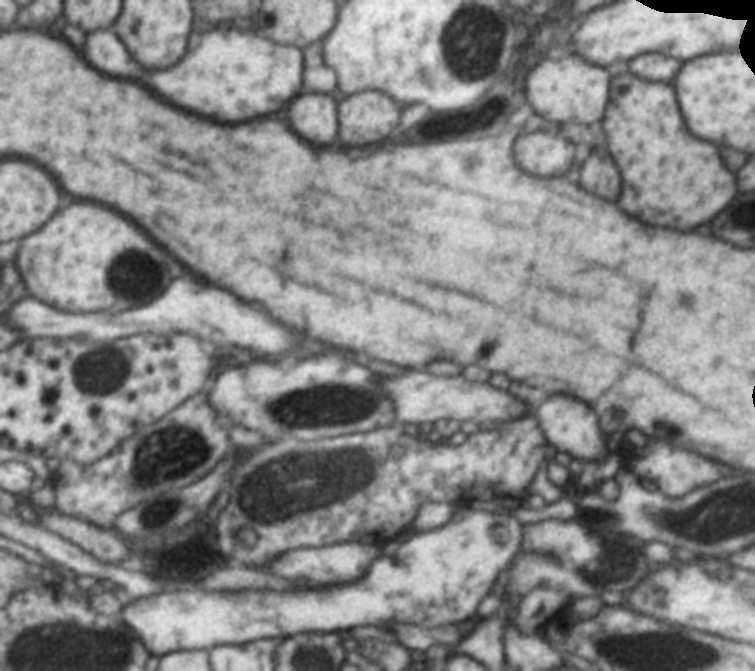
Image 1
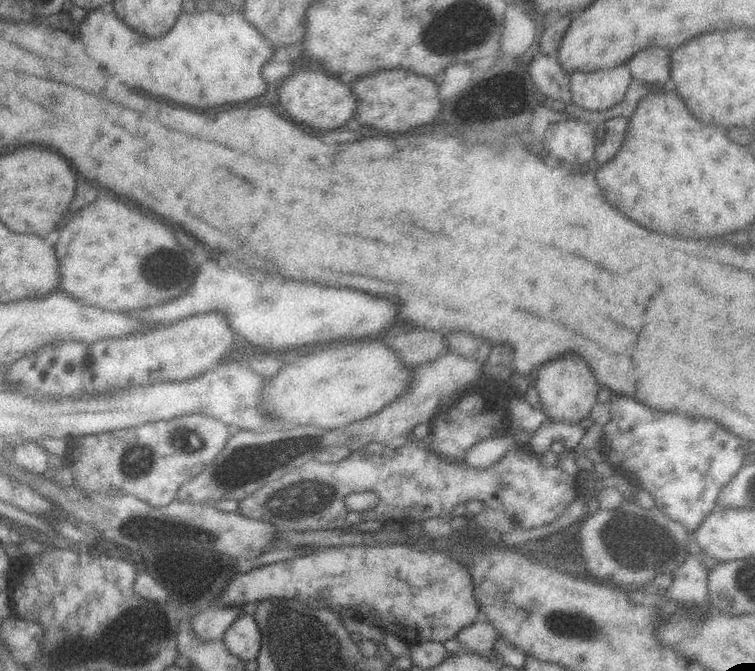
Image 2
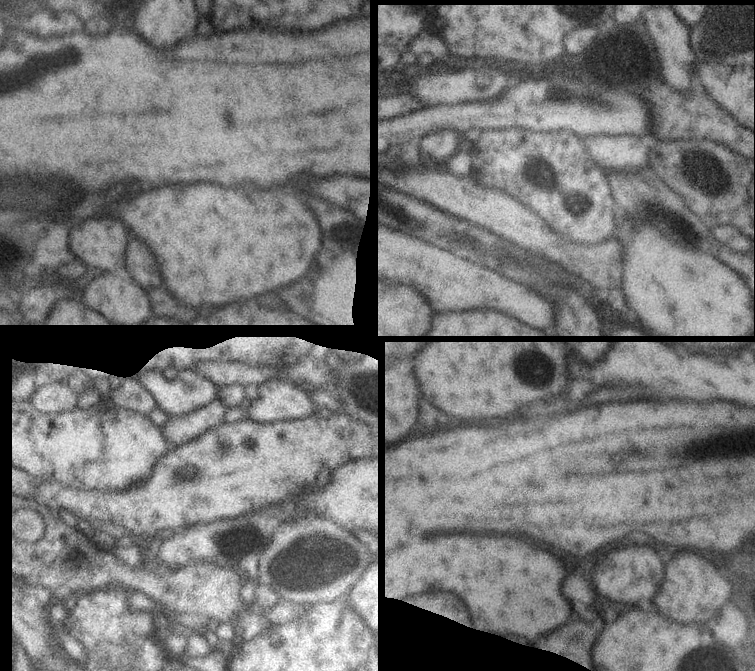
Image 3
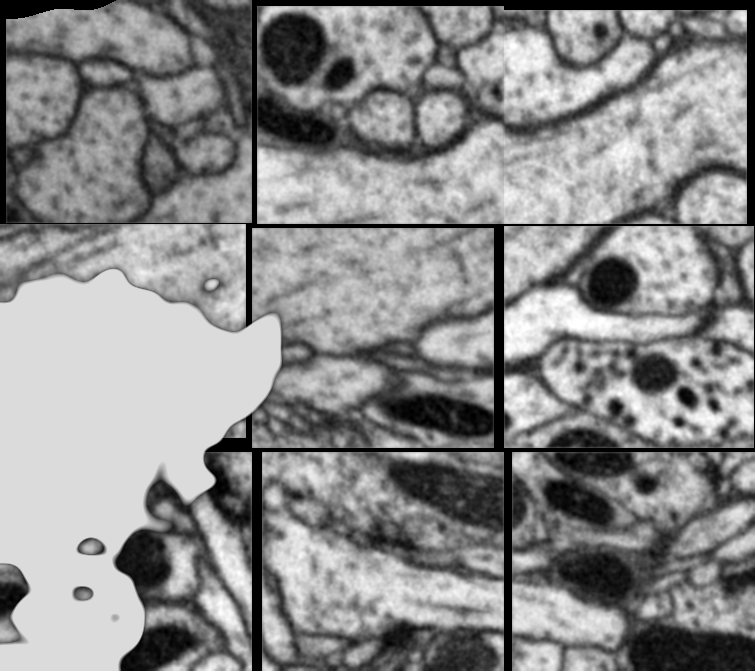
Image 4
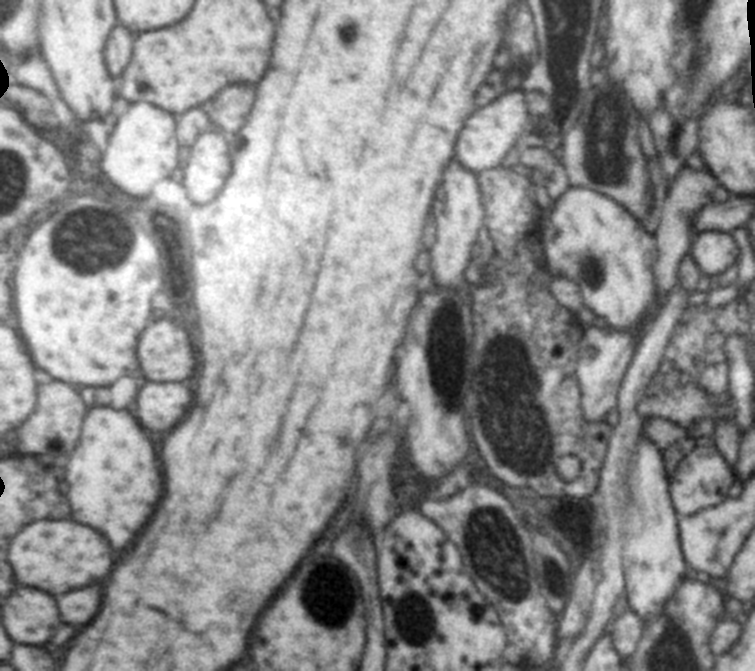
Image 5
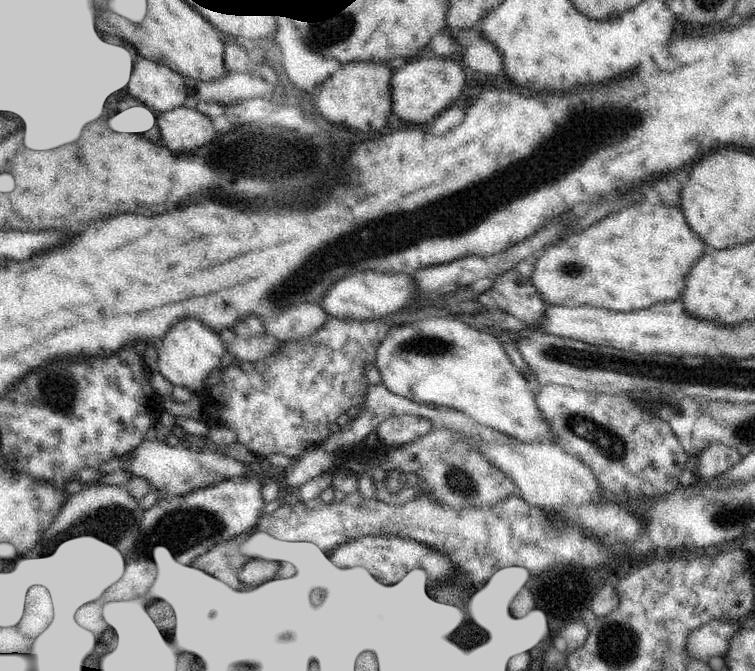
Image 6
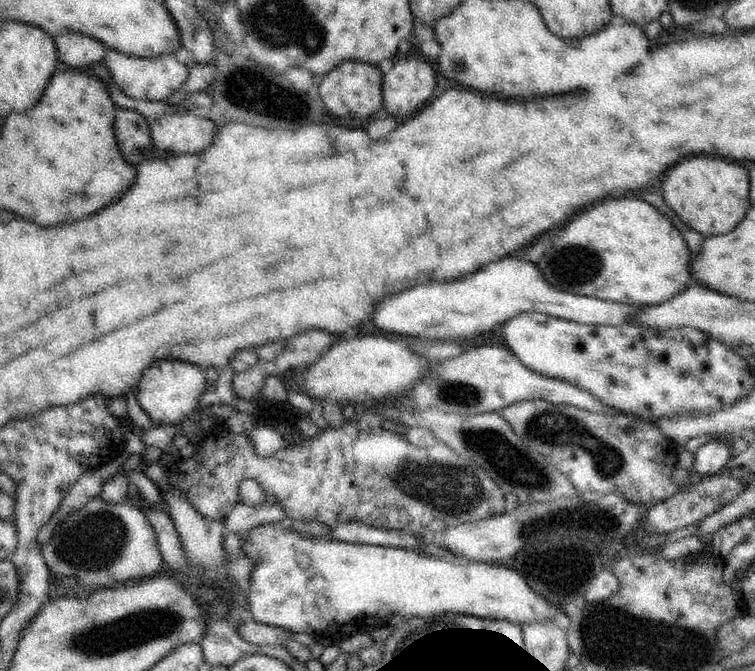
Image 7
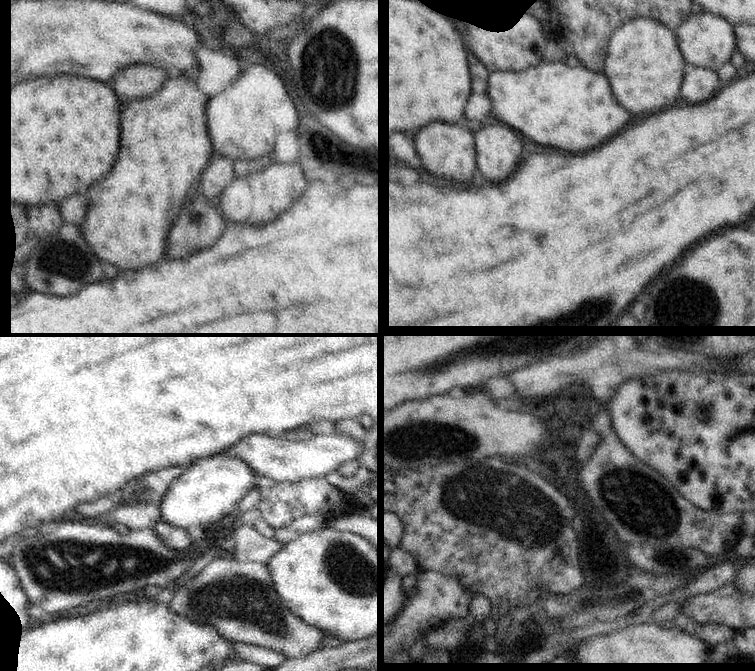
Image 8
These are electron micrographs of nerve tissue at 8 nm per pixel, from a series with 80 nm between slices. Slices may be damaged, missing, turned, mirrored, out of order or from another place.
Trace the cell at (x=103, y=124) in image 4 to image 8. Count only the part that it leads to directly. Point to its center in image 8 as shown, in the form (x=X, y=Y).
(x=165, y=145)

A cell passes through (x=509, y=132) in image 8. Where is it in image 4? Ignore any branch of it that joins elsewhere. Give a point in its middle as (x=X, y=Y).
(x=440, y=117)

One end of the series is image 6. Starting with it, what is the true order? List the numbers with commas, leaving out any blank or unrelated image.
6, 3, 2, 7, 4, 1, 5, 8

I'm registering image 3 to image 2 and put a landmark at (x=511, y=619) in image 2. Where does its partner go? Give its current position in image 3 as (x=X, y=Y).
(x=200, y=455)

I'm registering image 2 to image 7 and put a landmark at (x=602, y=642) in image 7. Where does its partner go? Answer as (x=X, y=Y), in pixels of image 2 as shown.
(x=141, y=643)

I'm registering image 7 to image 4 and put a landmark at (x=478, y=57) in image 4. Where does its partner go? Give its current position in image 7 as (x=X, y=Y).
(x=450, y=33)

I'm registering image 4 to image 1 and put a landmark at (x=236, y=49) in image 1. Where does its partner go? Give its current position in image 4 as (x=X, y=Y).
(x=505, y=55)

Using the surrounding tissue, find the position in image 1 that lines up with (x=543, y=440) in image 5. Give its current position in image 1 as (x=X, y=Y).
(x=272, y=513)

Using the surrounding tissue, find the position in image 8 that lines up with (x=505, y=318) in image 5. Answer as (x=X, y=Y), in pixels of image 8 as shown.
(x=420, y=493)

